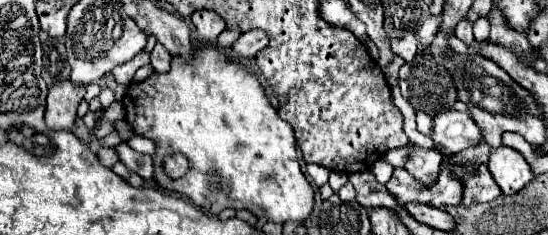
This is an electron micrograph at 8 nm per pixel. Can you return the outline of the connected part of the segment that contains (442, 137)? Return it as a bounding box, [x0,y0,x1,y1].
[430,109,482,155]

